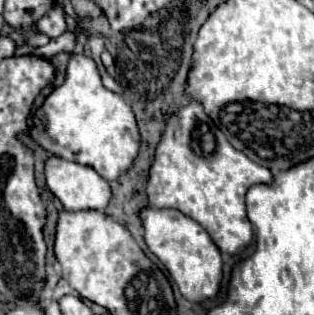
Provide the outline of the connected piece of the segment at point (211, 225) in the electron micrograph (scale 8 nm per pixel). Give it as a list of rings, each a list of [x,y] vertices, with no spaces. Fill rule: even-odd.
[[[190,102],[168,118],[160,146],[156,146],[154,162],[150,166],[146,194],[152,208],[176,208],[188,218],[196,220],[226,254],[238,254],[252,240],[252,224],[246,216],[244,196],[254,184],[270,184],[268,168],[252,162],[240,150],[232,148],[228,138],[204,114],[198,102]],[[200,140],[214,140],[212,152],[204,156]]]

